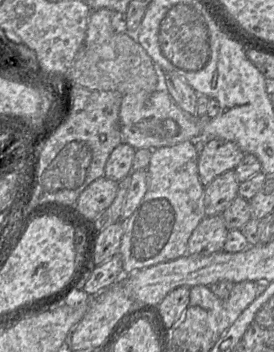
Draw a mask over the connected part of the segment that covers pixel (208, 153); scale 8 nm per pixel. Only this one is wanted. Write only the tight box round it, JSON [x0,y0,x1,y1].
[198,138,245,187]

